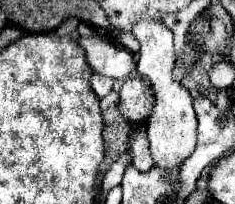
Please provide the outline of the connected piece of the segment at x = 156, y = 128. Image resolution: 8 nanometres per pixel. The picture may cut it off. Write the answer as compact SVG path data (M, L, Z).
M139 21L133 27L133 35L141 43L139 51L139 61L137 61L137 71L143 79L149 81L149 85L155 91L155 109L151 117L147 119L147 133L149 133L149 143L151 143L151 153L155 159L155 165L163 167L169 175L175 177L179 163L183 157L193 153L193 145L197 139L197 117L193 109L193 97L189 91L173 79L173 69L175 69L175 51L173 51L173 33L161 23L161 21Z

